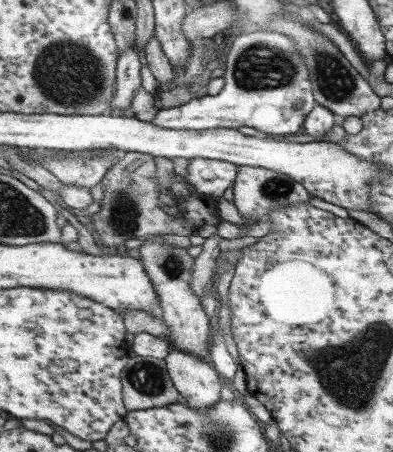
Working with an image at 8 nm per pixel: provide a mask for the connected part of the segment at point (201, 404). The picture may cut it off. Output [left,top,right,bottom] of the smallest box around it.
[165,349,222,408]

